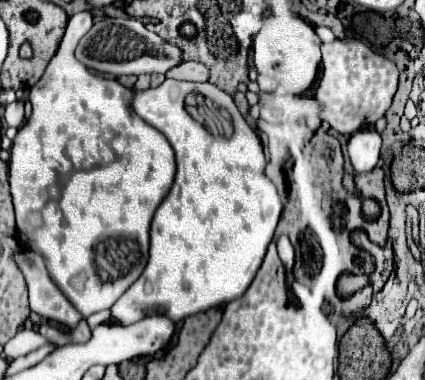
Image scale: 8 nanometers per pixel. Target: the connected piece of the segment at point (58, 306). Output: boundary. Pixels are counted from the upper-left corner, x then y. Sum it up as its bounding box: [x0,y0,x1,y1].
[14,250,82,328]

